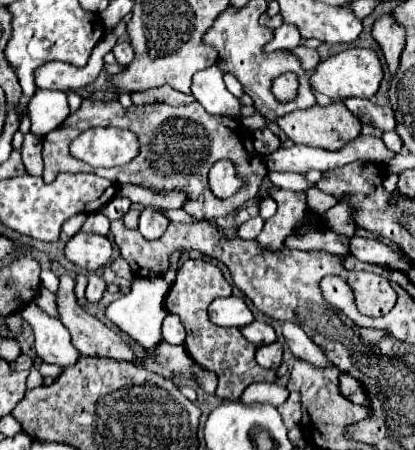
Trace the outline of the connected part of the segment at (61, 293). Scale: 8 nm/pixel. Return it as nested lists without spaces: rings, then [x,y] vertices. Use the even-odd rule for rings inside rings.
[[[62,275],[60,277],[60,285],[56,291],[56,309],[58,309],[58,317],[64,323],[64,327],[68,327],[70,335],[72,335],[72,345],[82,353],[82,355],[92,355],[92,357],[112,357],[112,359],[122,359],[122,361],[130,361],[134,365],[144,365],[132,351],[132,347],[118,335],[114,333],[110,327],[106,327],[92,315],[88,315],[76,301],[74,297],[74,279],[70,275]],[[68,317],[68,319],[64,319]]]

